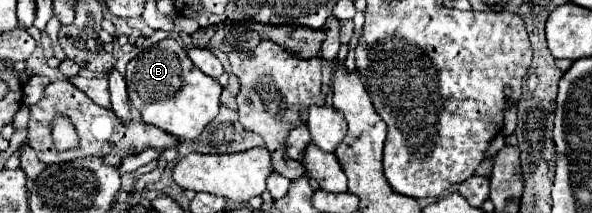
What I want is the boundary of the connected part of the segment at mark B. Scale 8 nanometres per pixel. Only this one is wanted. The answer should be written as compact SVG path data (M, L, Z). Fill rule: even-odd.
M175 39L159 41L133 57L127 63L125 81L131 105L141 113L143 123L155 125L179 141L193 141L217 117L221 85L199 71Z

